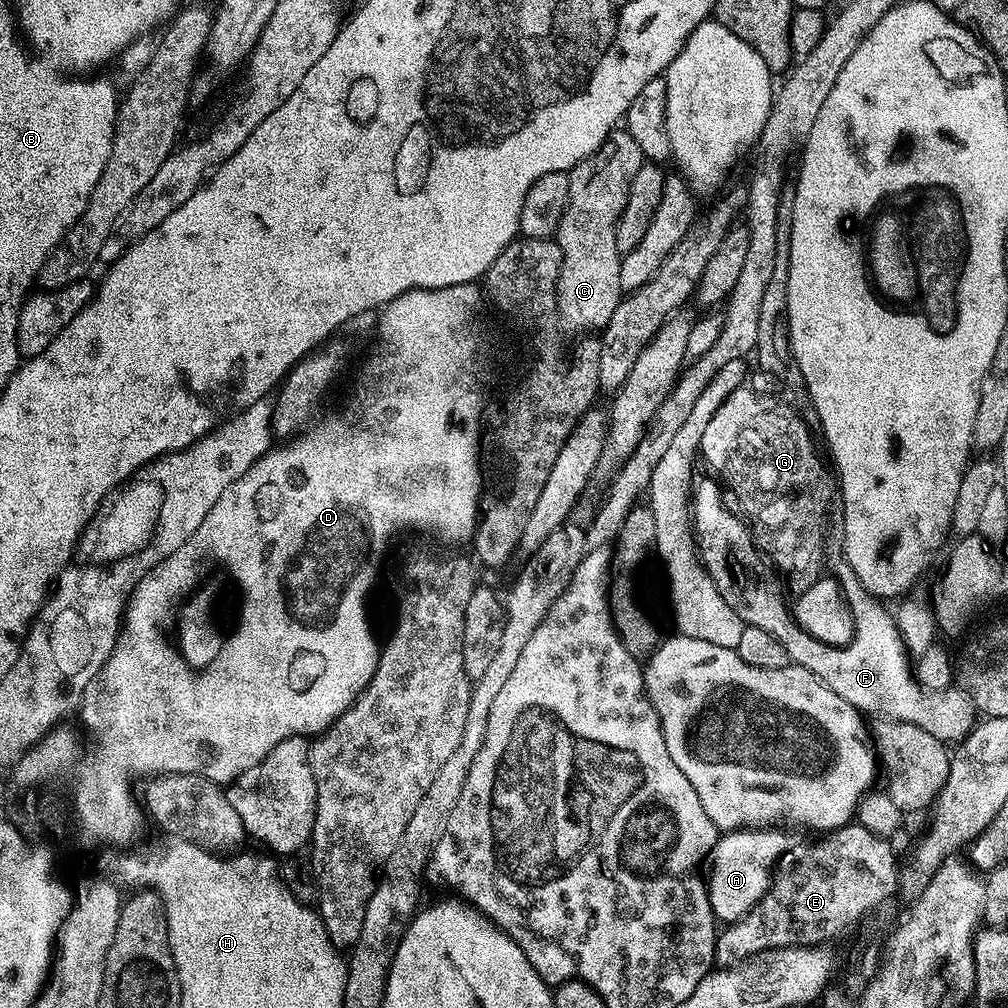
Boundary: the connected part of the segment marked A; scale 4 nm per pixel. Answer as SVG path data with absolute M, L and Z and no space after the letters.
M780 826L741 828L725 831L717 839L710 853L712 873L706 876L708 905L712 907L713 917L717 921L740 920L766 894L770 870L777 867L780 857L794 844L794 840L784 832L787 831Z

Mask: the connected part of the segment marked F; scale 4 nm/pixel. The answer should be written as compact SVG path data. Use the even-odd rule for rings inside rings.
M845 557L840 560L840 577L835 580L841 591L844 592L845 600L852 611L855 628L853 638L847 645L840 647L840 658L836 658L840 662L806 662L805 669L810 674L817 676L826 686L830 686L830 690L834 690L834 694L838 694L838 698L850 702L850 706L854 706L861 713L873 712L873 717L876 718L910 722L930 734L934 734L934 738L945 742L965 740L978 723L978 713L976 707L972 705L968 693L956 686L946 688L943 692L931 694L921 688L914 675L909 652L904 648L903 640L899 636L899 628L893 613L891 611L884 612L883 606L880 605L883 603L877 597L870 595L862 586L862 582L858 582L854 570L850 570L850 562L846 562Z

